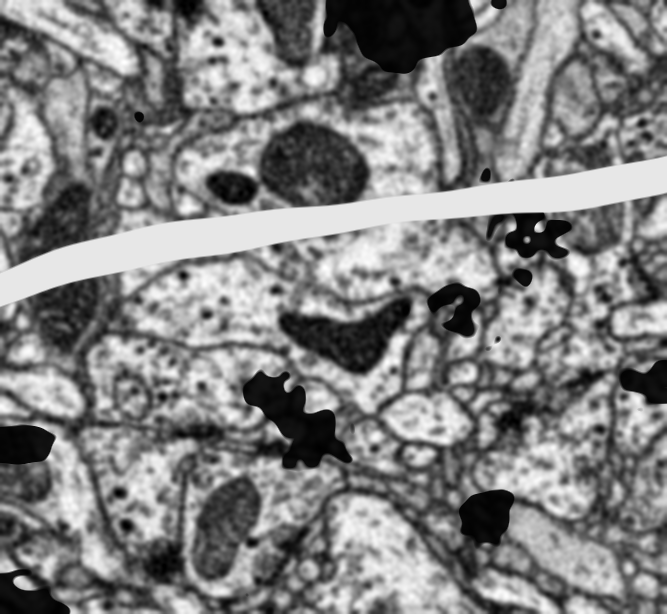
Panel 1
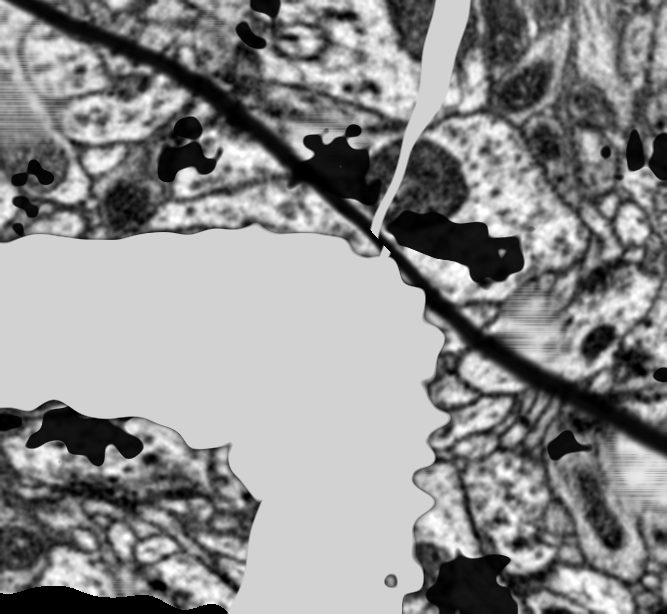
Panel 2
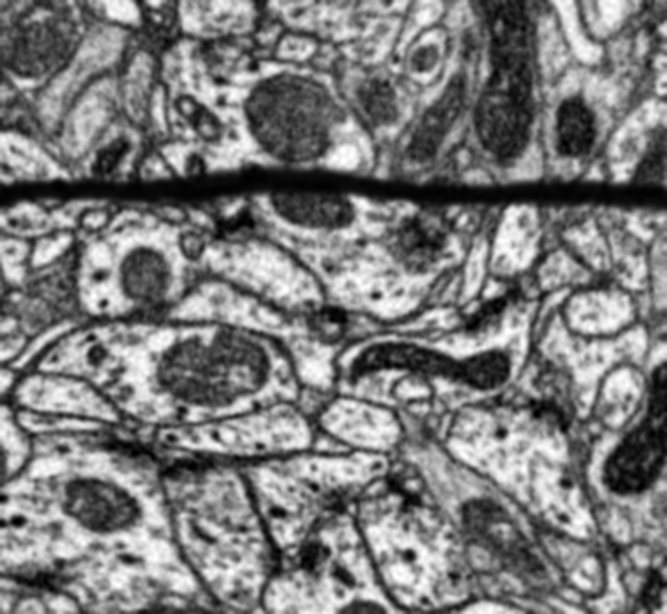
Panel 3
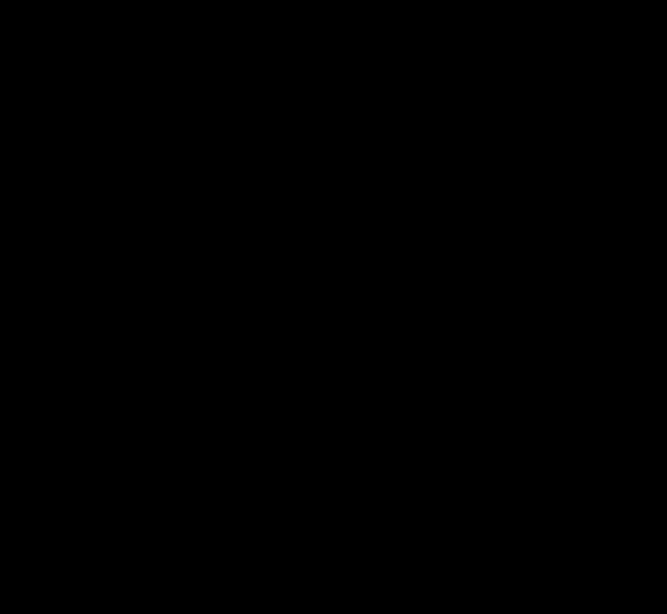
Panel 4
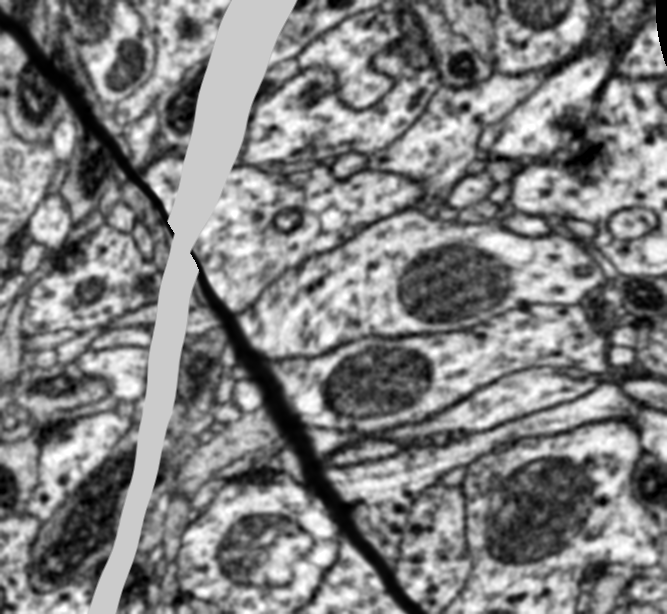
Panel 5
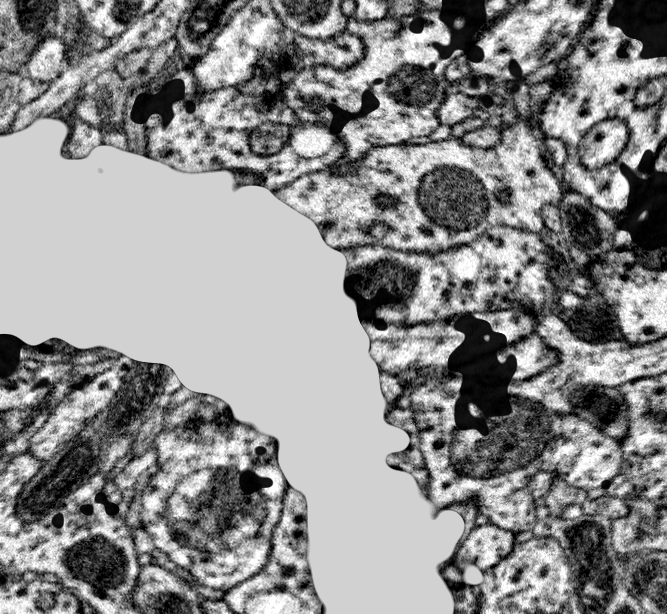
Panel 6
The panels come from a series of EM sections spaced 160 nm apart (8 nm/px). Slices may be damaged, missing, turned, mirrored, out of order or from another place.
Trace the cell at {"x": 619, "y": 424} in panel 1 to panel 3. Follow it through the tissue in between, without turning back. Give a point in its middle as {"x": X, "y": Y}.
{"x": 620, "y": 394}

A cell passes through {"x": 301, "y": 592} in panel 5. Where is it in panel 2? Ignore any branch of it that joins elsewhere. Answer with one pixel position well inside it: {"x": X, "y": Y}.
{"x": 508, "y": 500}

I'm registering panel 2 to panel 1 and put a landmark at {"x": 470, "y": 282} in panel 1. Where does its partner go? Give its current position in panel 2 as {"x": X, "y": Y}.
{"x": 560, "y": 270}

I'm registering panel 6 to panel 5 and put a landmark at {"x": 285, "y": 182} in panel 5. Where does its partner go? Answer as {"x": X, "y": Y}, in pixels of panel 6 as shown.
{"x": 257, "y": 102}

